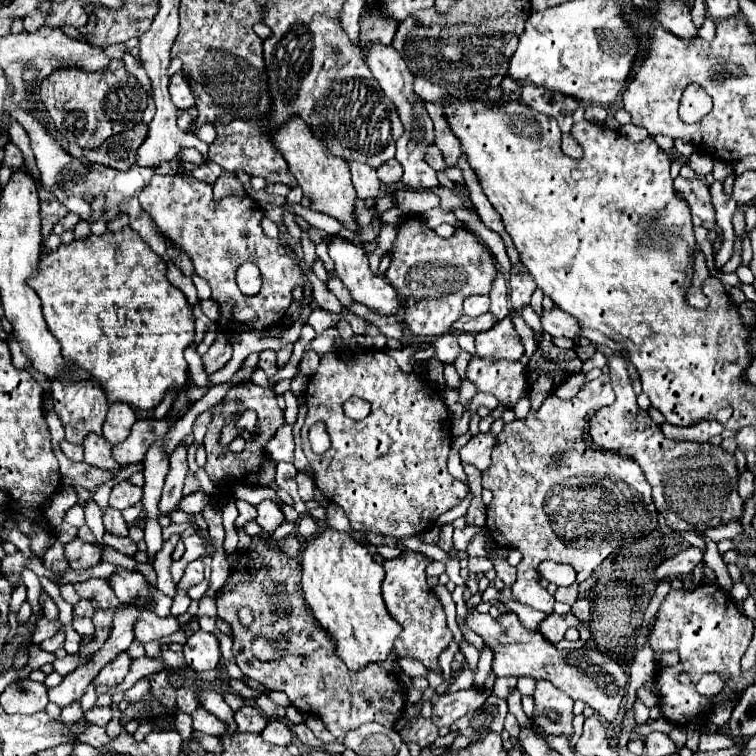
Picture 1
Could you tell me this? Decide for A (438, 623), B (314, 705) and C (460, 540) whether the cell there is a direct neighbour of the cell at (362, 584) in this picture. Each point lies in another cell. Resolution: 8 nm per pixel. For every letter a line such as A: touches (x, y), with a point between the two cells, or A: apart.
A: touches (388, 610)
B: touches (324, 629)
C: apart

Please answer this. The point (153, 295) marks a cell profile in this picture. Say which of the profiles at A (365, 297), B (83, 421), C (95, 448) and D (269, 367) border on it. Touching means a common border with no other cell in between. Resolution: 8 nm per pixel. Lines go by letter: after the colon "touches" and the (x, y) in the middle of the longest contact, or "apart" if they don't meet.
A: apart
B: touches (102, 390)
C: apart
D: apart

